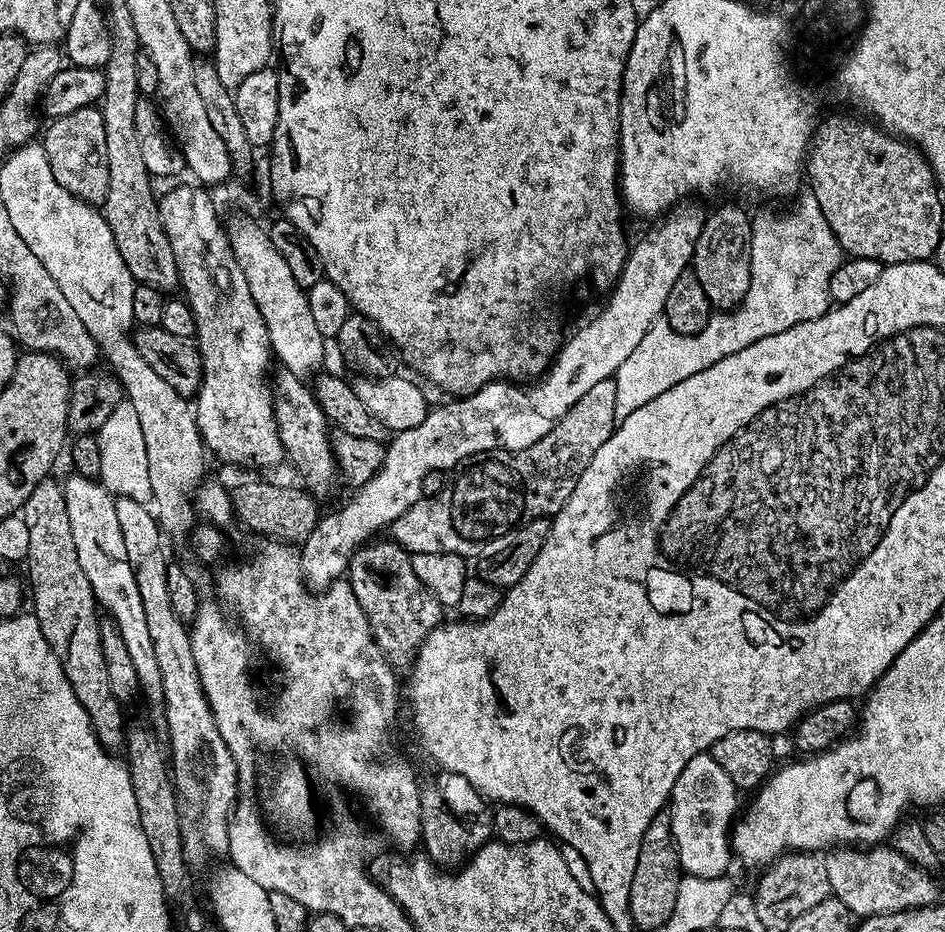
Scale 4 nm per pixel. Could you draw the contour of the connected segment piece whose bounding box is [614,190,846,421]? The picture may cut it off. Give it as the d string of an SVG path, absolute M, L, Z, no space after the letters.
M804 190L796 205L781 216L776 212L755 213L748 249L750 288L737 308L709 316L704 329L693 336L678 334L663 318L655 320L630 358L618 366L614 377L617 421L630 418L638 406L646 406L658 394L666 394L682 378L690 378L690 374L698 374L698 370L706 370L706 366L714 366L714 362L722 362L722 358L754 346L758 338L782 334L782 330L817 320L828 311L830 278L834 278L834 270L838 270L846 253L834 230L830 230L830 222L826 222L812 191Z

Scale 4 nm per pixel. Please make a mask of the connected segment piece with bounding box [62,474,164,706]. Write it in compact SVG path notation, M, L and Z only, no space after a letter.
M75 474L69 475L70 478L67 481L63 481L62 487L64 490L64 497L66 498L66 514L70 518L70 531L74 533L74 550L78 550L78 562L82 565L82 571L86 574L86 578L90 581L90 586L94 590L96 595L96 603L101 609L104 608L107 615L118 626L118 634L122 634L122 642L126 644L126 651L130 654L131 661L134 662L134 671L138 674L138 682L140 683L140 691L143 699L148 699L150 703L156 704L156 706L163 705L164 695L162 694L162 674L158 671L158 662L154 655L154 646L150 642L150 630L146 626L146 614L142 610L142 597L138 594L138 582L134 582L134 570L130 566L130 558L126 558L126 542L122 539L122 526L118 526L118 510L116 509L116 500L111 492L100 483L99 480L91 480L85 476L78 476Z

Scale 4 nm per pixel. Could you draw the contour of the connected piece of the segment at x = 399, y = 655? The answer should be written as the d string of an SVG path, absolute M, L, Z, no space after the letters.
M411 564L404 568L348 568L346 579L385 659L393 669L407 669L422 641L442 623L439 601L418 580Z

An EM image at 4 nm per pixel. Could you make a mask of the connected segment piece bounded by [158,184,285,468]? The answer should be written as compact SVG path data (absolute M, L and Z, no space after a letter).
M184 184L181 188L172 188L163 197L159 197L161 224L169 236L173 247L174 258L177 259L177 274L179 287L183 290L183 299L192 307L196 319L196 335L194 343L200 349L202 379L200 390L194 397L196 425L204 447L220 460L228 464L249 464L252 468L272 468L279 460L285 459L282 442L279 440L279 430L276 428L275 411L272 408L273 389L264 381L268 372L268 363L273 363L274 355L269 347L266 322L259 313L250 296L249 285L234 251L228 244L228 233L225 225L216 217L217 205L207 196L200 186L191 188Z

